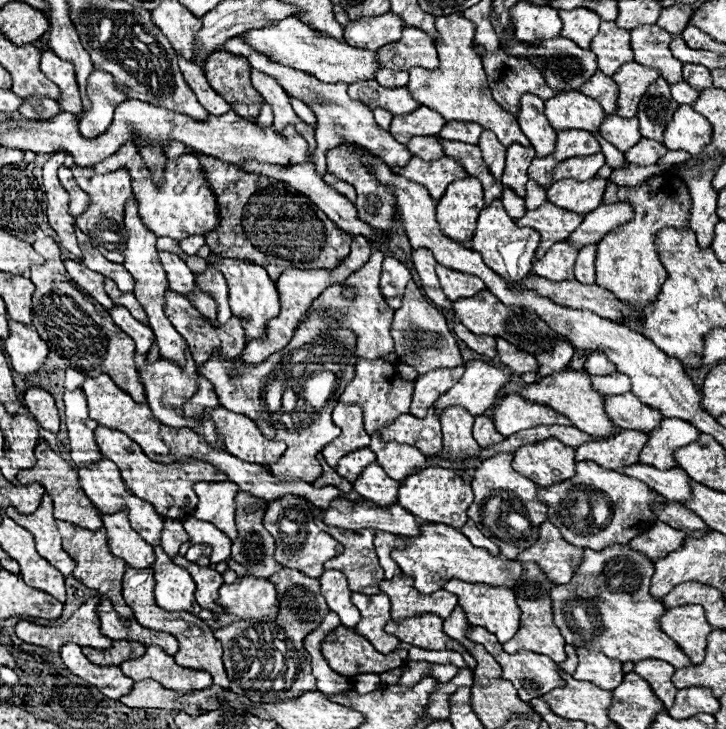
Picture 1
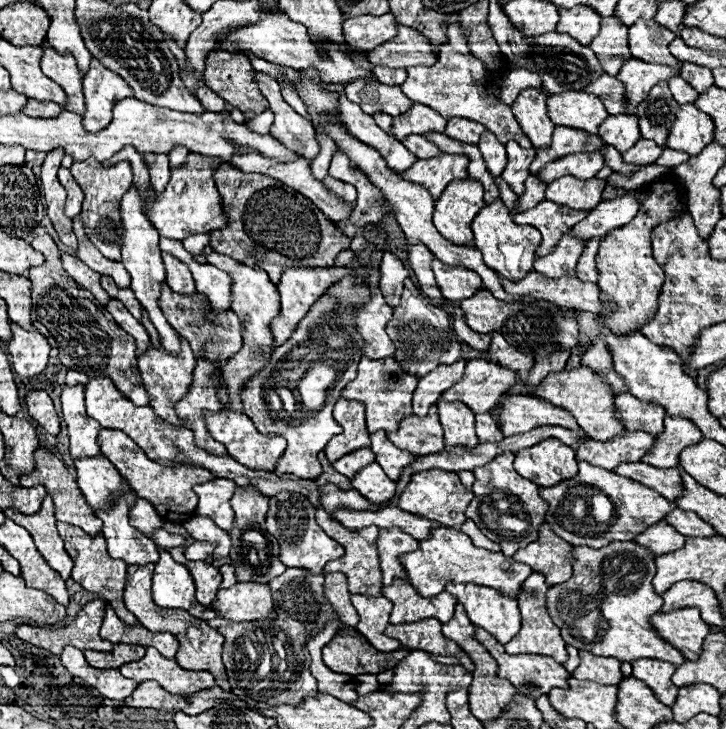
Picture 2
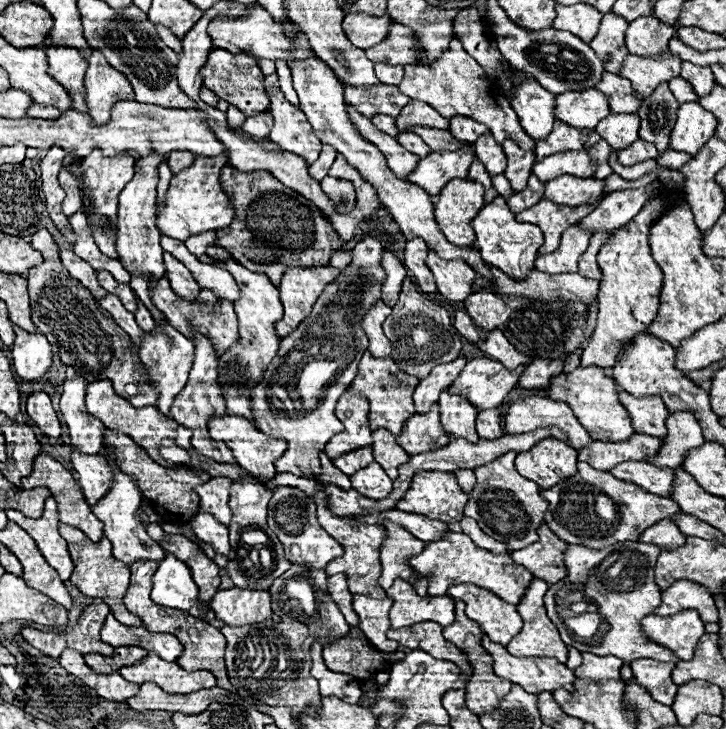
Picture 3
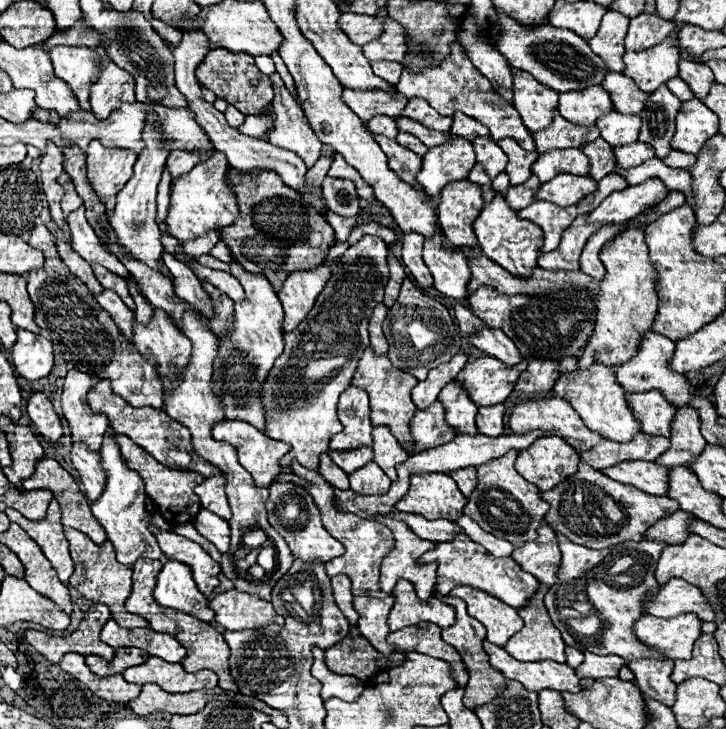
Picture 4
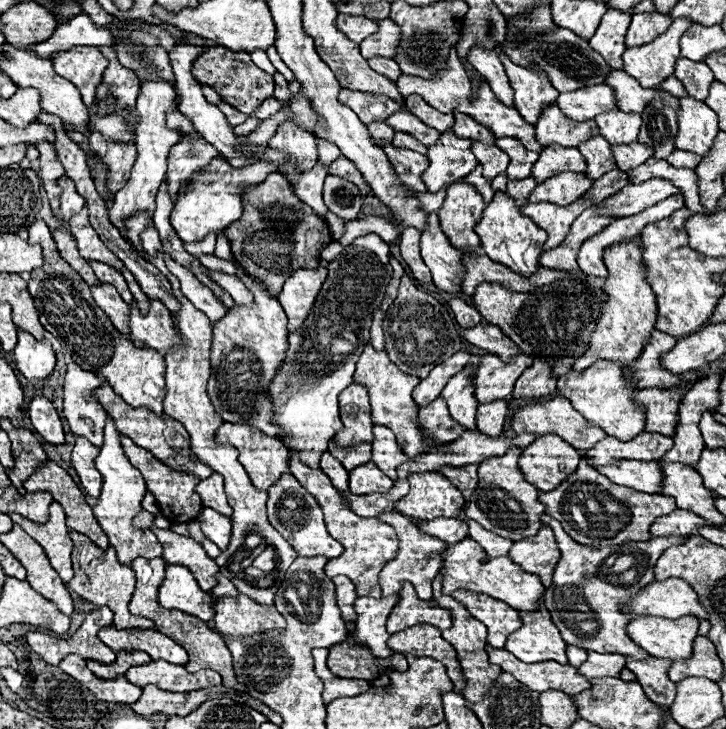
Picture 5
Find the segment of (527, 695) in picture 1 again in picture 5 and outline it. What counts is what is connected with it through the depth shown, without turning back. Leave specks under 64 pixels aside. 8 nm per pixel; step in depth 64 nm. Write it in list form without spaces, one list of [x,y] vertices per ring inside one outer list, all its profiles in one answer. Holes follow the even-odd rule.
[[[488,646],[486,652],[490,654],[492,664],[510,672],[518,682],[522,682],[530,690],[536,692],[560,690],[568,696],[576,696],[582,690],[590,688],[586,676],[578,674],[578,668],[574,666],[562,666],[558,662],[526,664],[526,662],[518,662],[518,658],[514,658],[514,654],[510,654],[508,650],[494,650],[492,646]]]

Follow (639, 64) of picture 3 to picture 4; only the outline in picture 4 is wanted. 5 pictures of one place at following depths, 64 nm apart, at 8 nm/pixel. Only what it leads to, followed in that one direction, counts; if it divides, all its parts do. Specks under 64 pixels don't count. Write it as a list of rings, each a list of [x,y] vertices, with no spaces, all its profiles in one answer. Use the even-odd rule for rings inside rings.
[[[676,24],[676,28],[662,40],[658,46],[640,50],[640,52],[626,52],[624,54],[624,74],[630,76],[640,90],[654,92],[658,86],[666,84],[670,78],[678,74],[678,60],[680,50],[674,46],[678,32],[684,24]]]

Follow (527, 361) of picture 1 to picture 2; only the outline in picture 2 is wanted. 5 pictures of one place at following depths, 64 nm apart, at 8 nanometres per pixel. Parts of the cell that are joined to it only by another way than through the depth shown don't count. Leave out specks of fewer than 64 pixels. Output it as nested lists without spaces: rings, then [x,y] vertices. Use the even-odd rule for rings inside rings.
[[[492,334],[492,344],[490,344],[490,350],[488,350],[490,356],[494,356],[498,360],[500,366],[506,366],[510,370],[530,370],[534,366],[534,358],[532,356],[526,356],[518,350],[514,350],[514,346],[510,346],[502,334]]]

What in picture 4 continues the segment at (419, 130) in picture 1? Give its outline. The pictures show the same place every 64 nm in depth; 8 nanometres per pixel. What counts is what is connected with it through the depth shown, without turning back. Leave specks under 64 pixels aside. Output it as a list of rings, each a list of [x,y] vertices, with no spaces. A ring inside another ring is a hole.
[[[410,98],[406,108],[402,110],[402,116],[418,120],[420,124],[424,124],[432,130],[438,130],[438,132],[448,132],[452,126],[452,118],[438,114],[430,104],[422,102],[422,98]]]

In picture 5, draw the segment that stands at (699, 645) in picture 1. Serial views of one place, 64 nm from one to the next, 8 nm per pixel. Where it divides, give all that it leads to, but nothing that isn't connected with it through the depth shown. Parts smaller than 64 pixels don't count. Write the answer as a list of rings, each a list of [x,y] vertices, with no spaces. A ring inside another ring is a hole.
[[[640,616],[640,618],[634,618],[628,622],[626,632],[650,656],[670,658],[670,660],[690,658],[692,642],[698,636],[698,618],[696,616],[682,616],[678,620],[666,620],[666,618],[656,618],[656,616]]]

